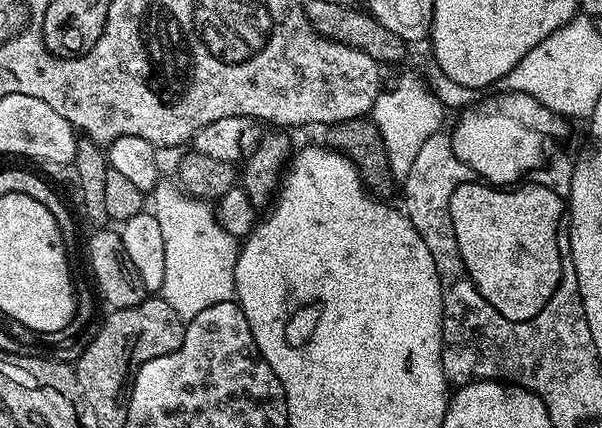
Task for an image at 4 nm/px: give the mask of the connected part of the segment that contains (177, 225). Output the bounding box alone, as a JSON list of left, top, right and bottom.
[150,180,238,320]

